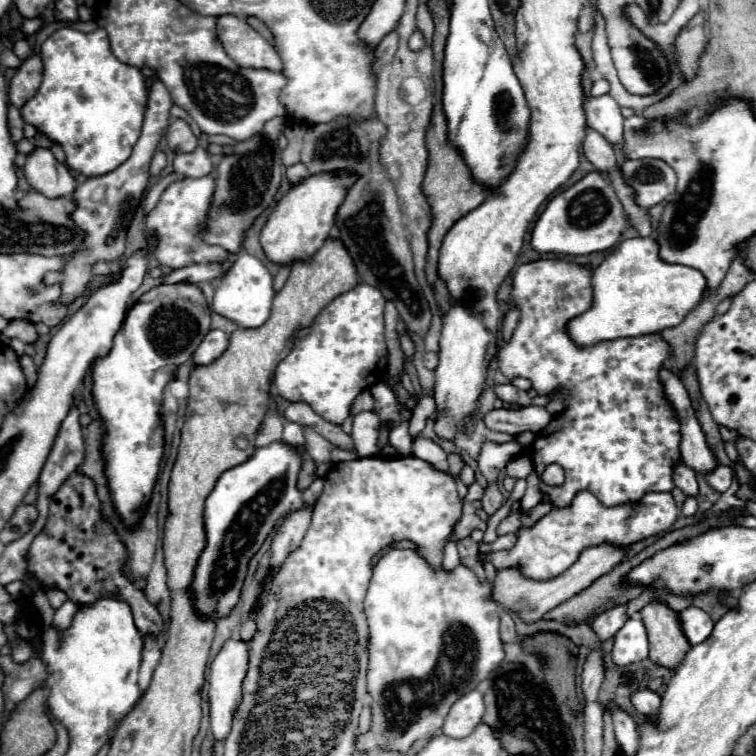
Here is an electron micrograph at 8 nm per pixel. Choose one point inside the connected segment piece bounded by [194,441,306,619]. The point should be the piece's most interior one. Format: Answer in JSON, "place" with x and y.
{"place":[248,499]}

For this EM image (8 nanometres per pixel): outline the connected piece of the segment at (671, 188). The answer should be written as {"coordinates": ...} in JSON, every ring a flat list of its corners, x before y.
{"coordinates":[[626,159,622,173,638,191,638,203,642,207,654,207,676,191,676,175,662,159]]}

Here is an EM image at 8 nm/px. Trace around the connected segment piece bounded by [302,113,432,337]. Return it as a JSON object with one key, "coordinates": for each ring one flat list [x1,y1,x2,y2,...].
{"coordinates":[[376,113,366,121,356,121,352,117,336,117,328,123,312,125,304,135,302,163,308,167,312,175,318,171,334,171,334,169,350,169,360,175,358,183,354,183,354,187,348,191,336,215,340,239,346,243,358,267,362,283,378,287,382,295,396,305,400,317,406,323,406,329,410,333,424,337,432,323,432,311,414,273,412,251,402,229,396,189,382,175,378,155,382,131,386,131,386,127,382,125]]}

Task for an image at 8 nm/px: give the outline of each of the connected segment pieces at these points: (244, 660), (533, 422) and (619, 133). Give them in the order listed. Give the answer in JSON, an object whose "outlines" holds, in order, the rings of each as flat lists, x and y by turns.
{"outlines":[[[228,639,220,653,214,657,214,661,210,663,210,673,208,673,208,695,210,695,210,721,212,721,212,737,214,739,226,739,226,735,230,733,232,727,232,717,242,701,242,681,246,677,248,671,248,651,250,645,242,639]],[[516,407,516,409,492,409,488,411,482,421,488,429,508,433,508,435,520,435,524,431,538,433,552,417,546,413,544,407]],[[610,95,602,97,586,97,586,119,588,127,598,131,610,145,624,145,624,117,620,113,618,103]]]}

